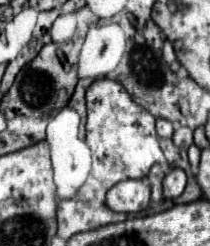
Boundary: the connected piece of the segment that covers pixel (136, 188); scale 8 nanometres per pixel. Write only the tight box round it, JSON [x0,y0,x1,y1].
[106,179,150,213]

